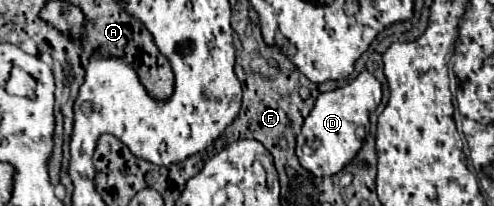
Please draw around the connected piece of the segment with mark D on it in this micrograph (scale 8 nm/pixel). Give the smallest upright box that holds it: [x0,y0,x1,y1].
[296,71,382,177]

